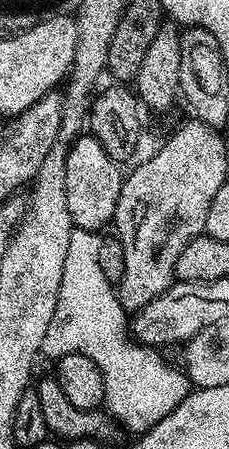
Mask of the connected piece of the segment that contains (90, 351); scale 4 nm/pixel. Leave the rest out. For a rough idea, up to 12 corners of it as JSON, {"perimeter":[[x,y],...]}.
{"perimeter":[[72,226],[41,352],[81,353],[106,414],[147,431],[189,394],[154,346],[129,337],[104,236]]}

